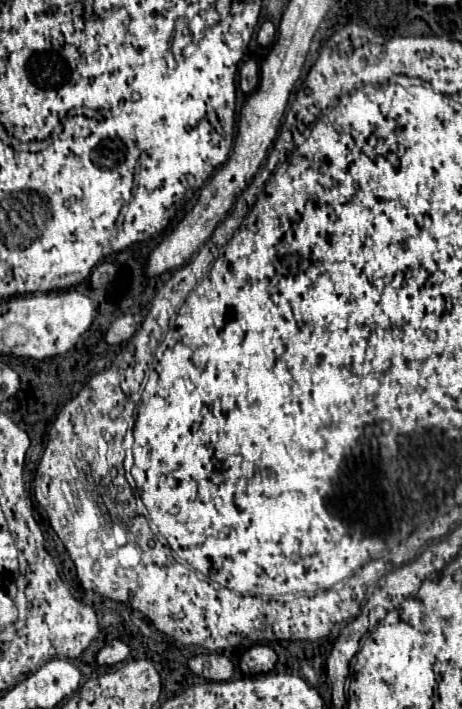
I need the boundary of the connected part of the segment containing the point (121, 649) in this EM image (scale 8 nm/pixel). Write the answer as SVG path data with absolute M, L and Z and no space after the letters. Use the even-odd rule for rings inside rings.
M112 640L110 644L106 644L98 654L96 654L96 662L98 664L108 664L108 666L114 666L114 664L120 664L128 658L130 654L130 648L120 642L120 640Z

